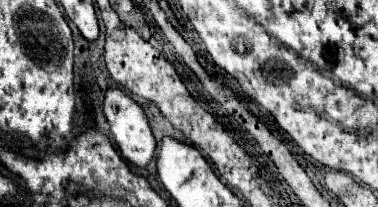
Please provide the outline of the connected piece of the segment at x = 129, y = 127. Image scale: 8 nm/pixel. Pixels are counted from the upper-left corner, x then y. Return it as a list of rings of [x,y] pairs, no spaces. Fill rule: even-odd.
[[[108,90],[104,100],[104,116],[124,160],[132,166],[146,168],[156,154],[156,140],[144,110],[120,90]]]

